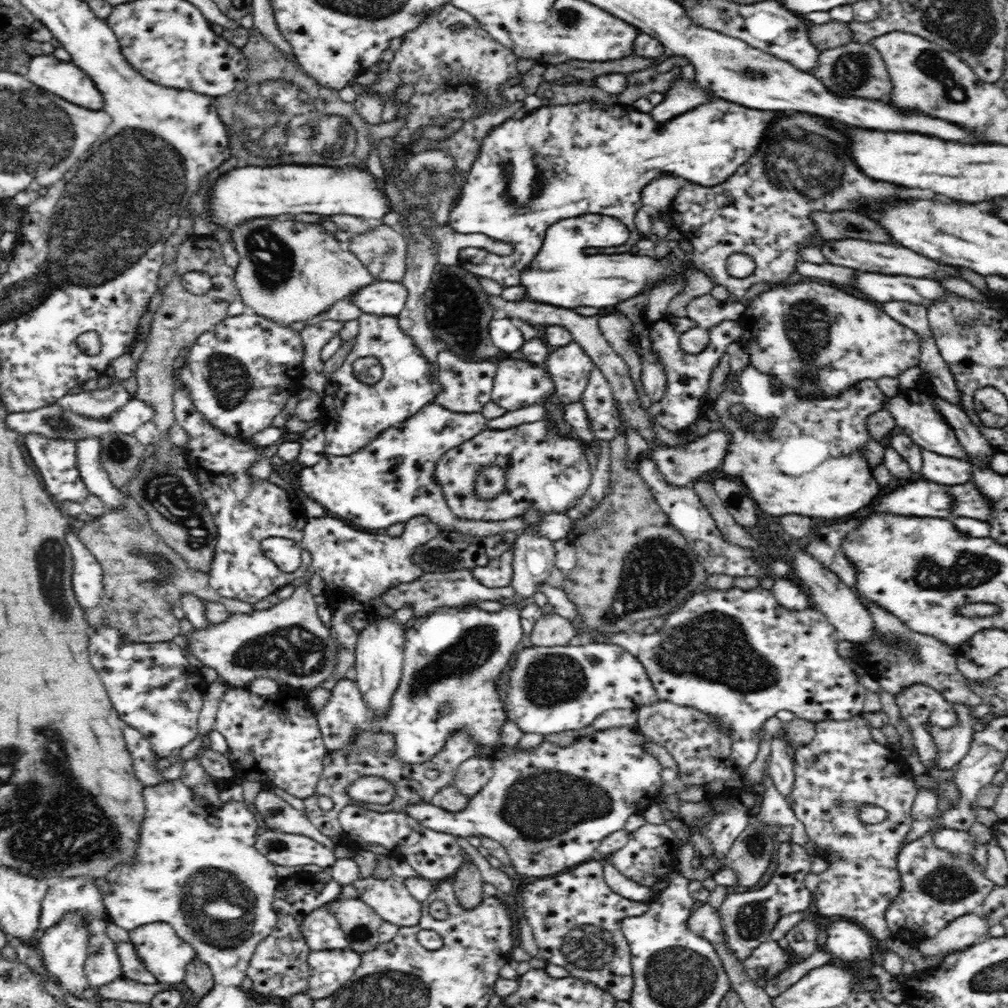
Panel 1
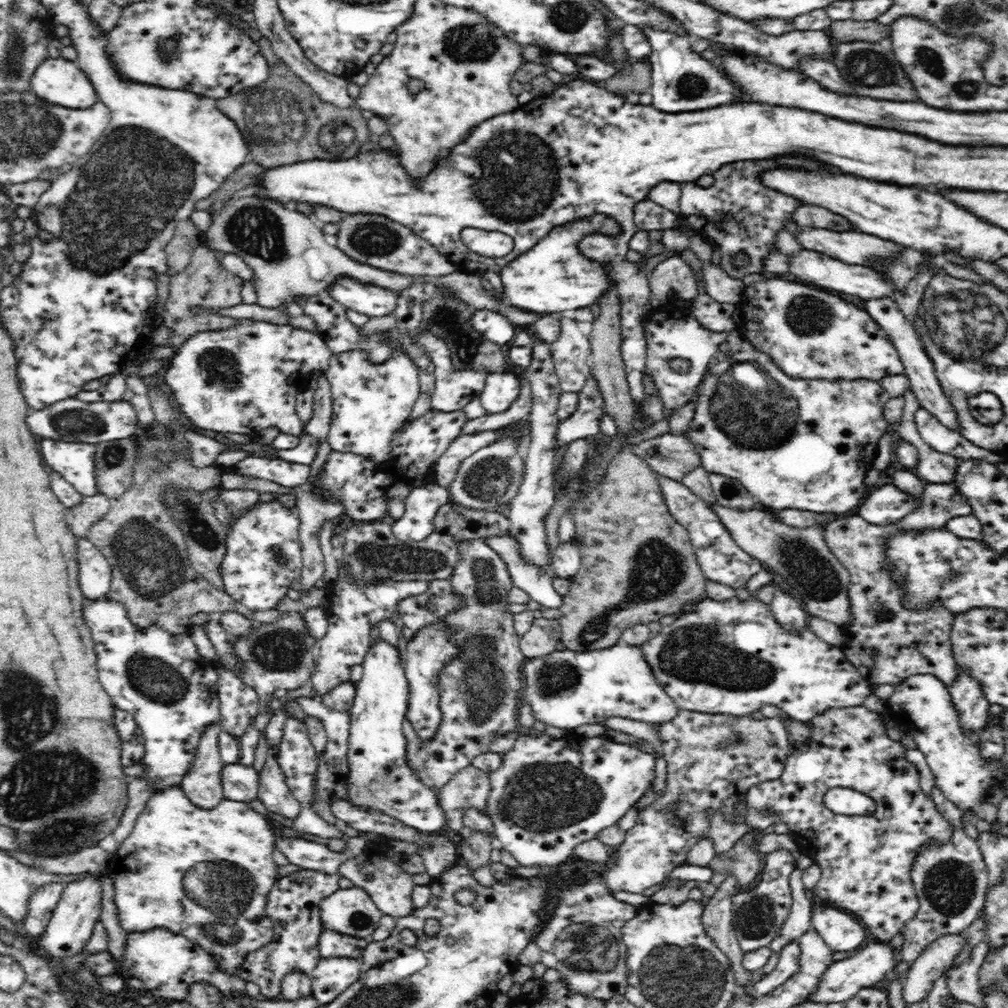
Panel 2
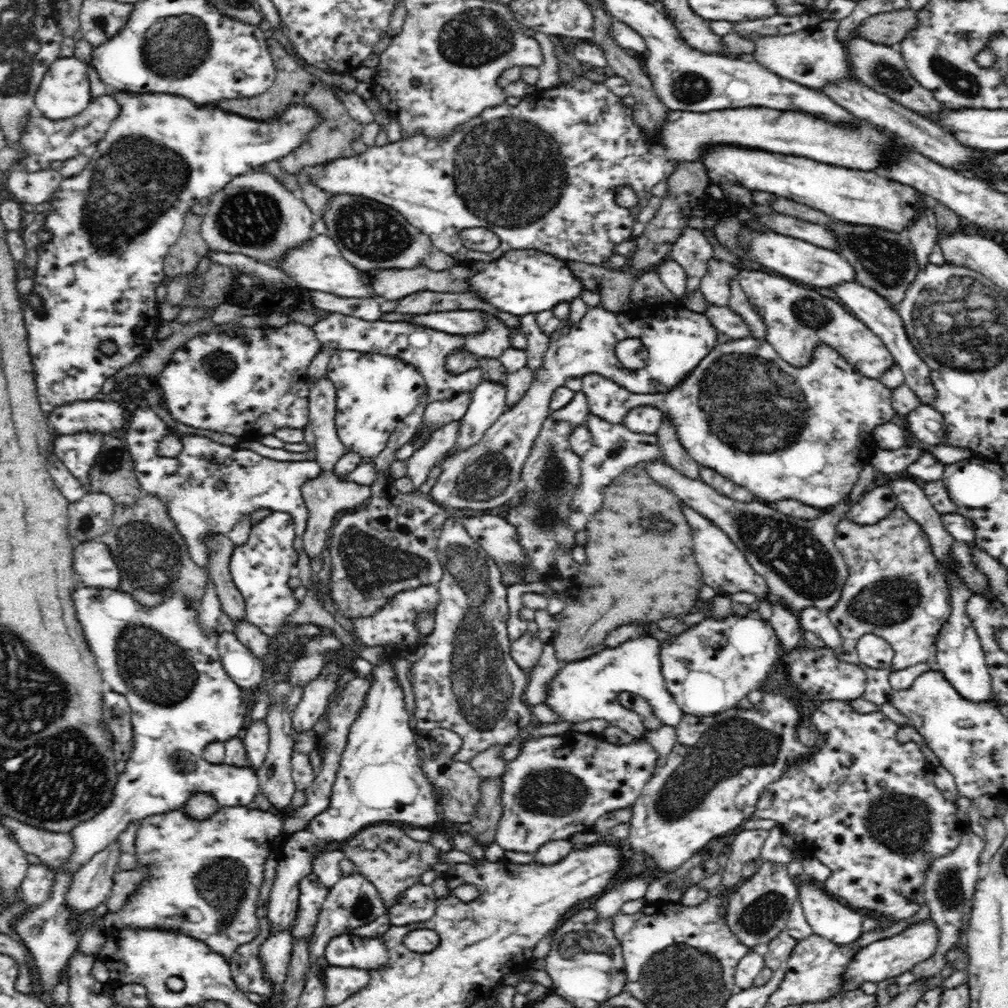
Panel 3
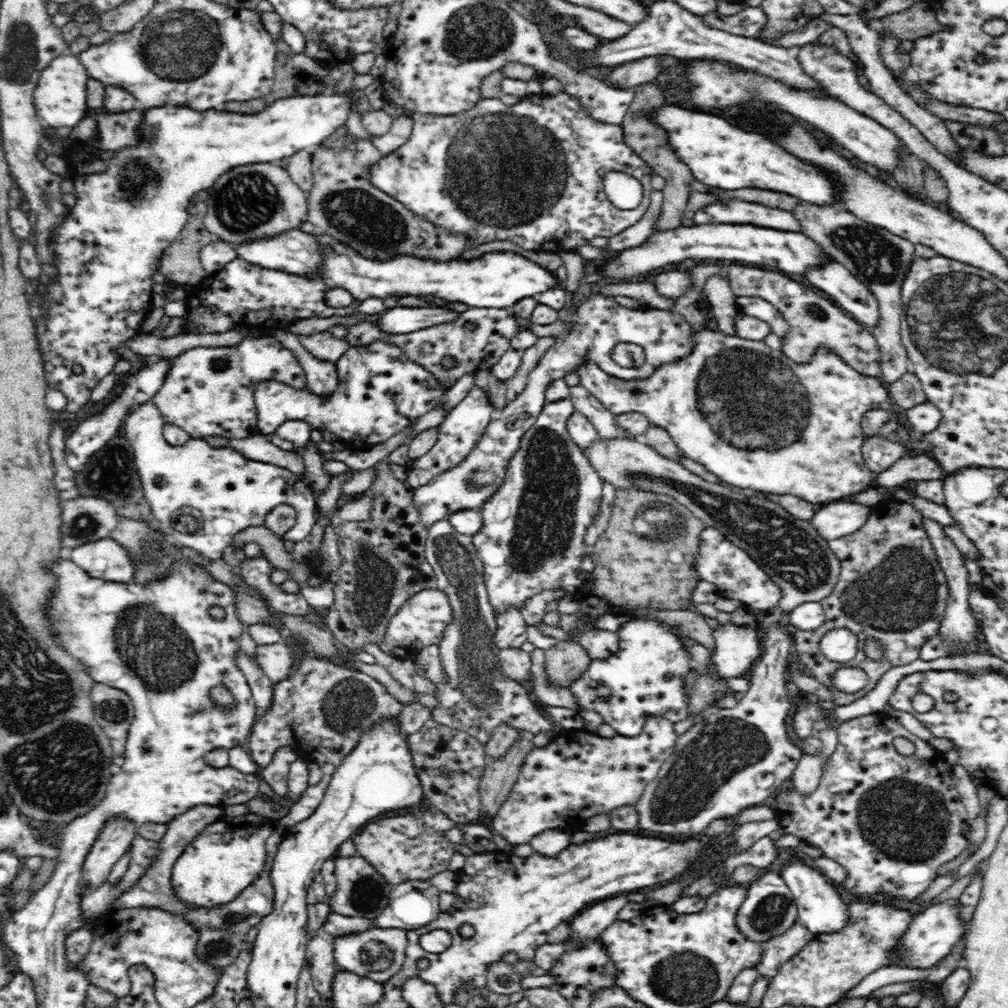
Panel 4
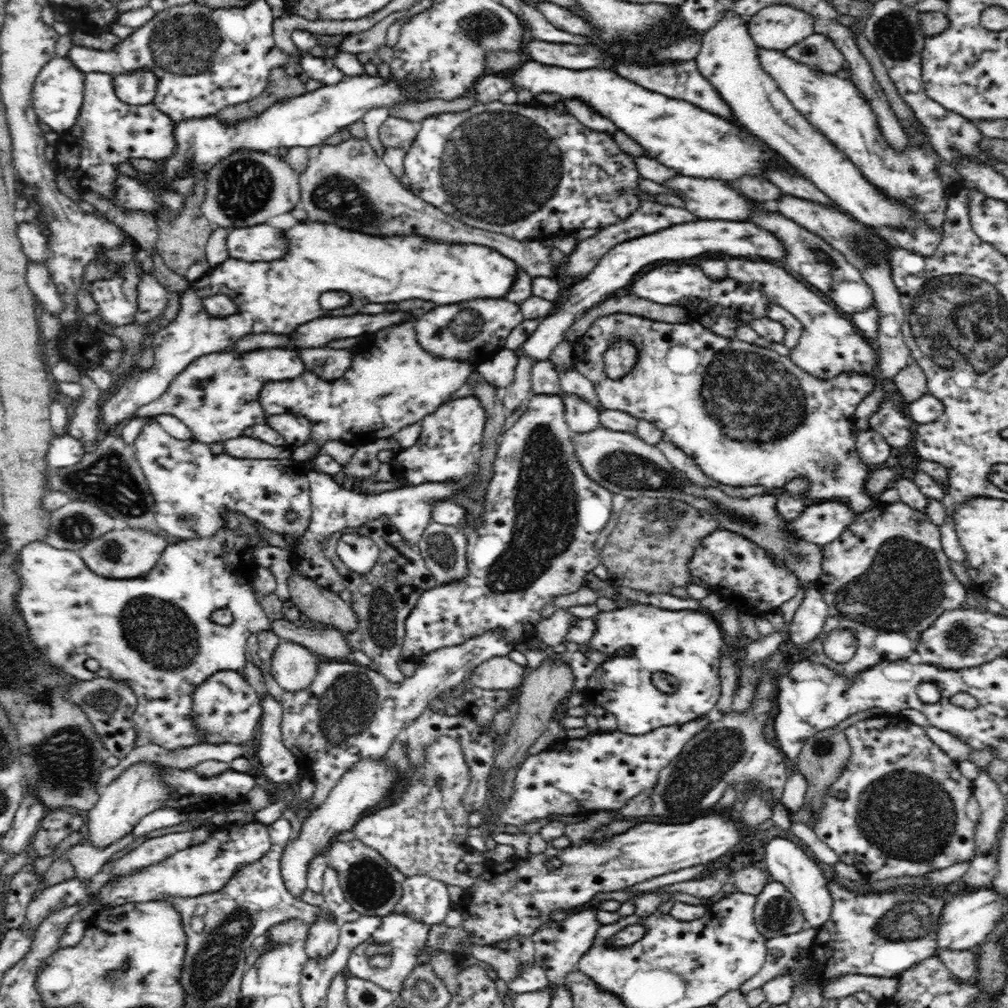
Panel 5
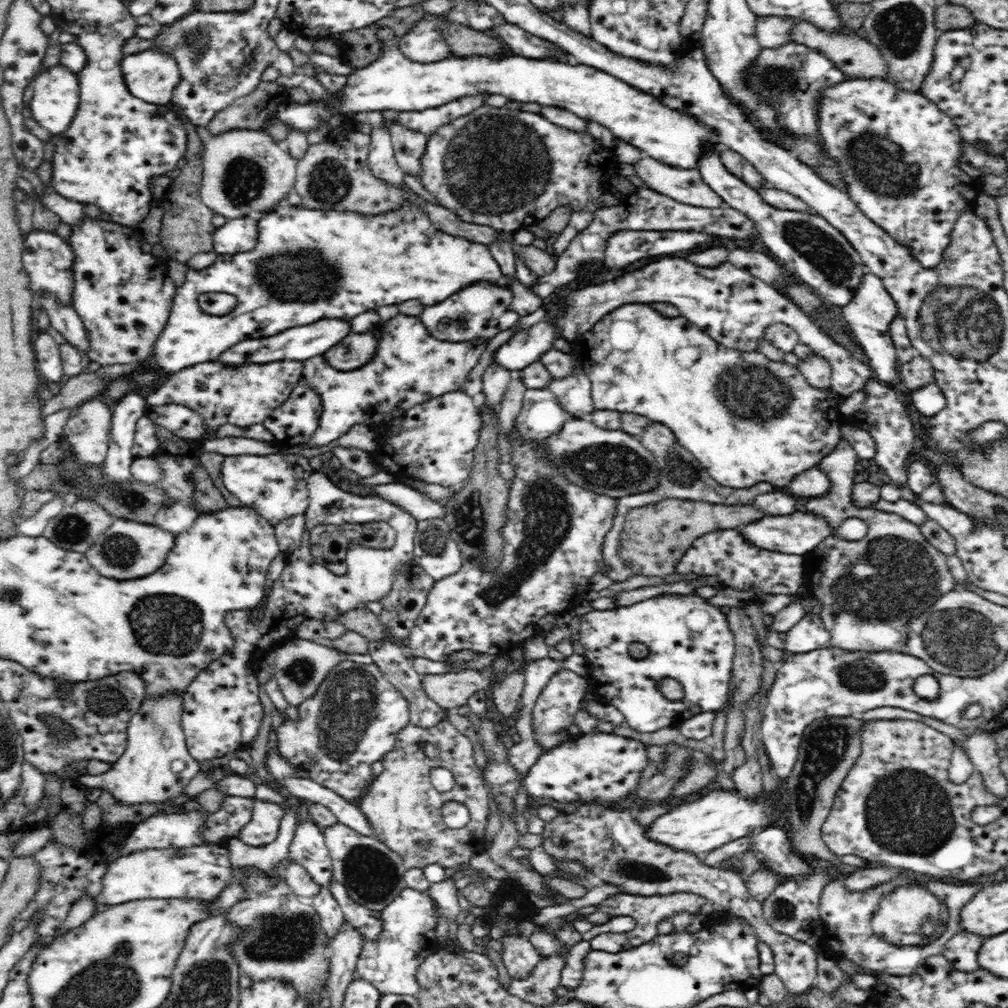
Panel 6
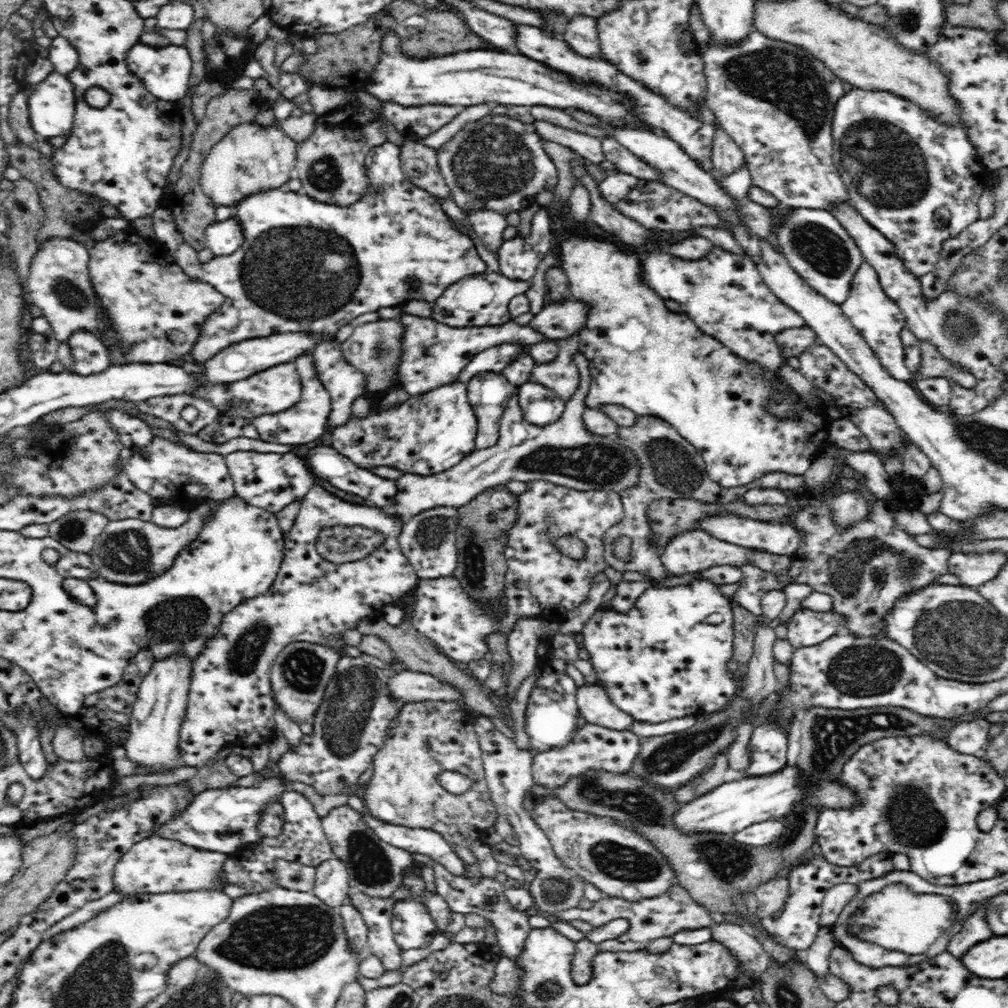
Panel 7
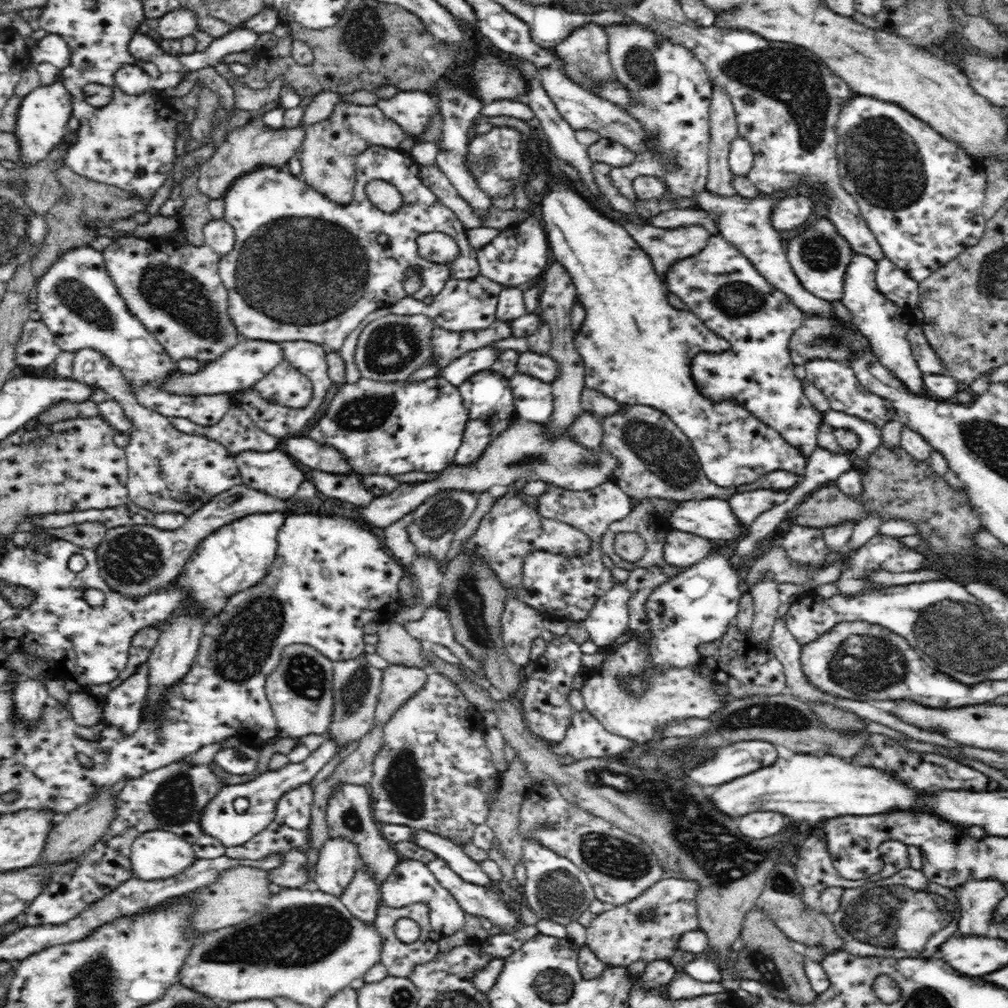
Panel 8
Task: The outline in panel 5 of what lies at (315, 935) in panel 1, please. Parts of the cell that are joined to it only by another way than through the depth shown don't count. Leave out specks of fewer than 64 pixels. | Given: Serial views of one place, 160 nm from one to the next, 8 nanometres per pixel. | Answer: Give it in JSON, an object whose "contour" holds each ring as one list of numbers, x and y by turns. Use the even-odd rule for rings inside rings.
{"contour":[[391,913,382,917,380,928,376,929,366,942,352,948,346,962,347,975,370,980,394,995,400,993,403,990,404,980,409,979,414,970,416,956,424,948,430,928,431,926,417,922,409,916,395,916]]}

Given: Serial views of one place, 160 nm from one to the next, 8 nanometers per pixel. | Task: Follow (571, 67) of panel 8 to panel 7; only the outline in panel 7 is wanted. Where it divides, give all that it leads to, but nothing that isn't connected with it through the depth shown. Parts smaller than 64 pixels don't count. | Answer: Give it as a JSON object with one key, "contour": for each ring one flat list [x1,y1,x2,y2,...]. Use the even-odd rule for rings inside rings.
{"contour":[[576,14,569,20,562,38,582,56,596,59,601,54,597,20]]}

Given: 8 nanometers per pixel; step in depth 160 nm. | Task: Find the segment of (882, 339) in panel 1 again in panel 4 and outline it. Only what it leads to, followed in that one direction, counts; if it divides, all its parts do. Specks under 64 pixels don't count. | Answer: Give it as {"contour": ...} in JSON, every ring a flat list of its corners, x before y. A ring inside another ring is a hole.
{"contour":[[746,264,728,266,727,276,730,286,737,297,759,296,782,313,782,317,788,322,788,332,780,336,781,350,790,361,807,364,812,359,814,350,825,346,838,354,854,371,860,372,860,375,878,378,881,376,881,352,876,337,869,328,861,325,820,294,812,292,810,288,804,290,798,282,782,276,782,272,768,272,758,266,754,268,750,266]]}

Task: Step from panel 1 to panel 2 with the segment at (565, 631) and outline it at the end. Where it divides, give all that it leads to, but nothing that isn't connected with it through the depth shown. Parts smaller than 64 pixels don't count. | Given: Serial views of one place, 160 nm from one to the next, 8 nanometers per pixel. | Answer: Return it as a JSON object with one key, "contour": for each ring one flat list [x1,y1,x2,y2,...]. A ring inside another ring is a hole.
{"contour":[[534,619,530,630,520,637,520,649,526,659,538,658,556,651,561,641,561,624,557,619]]}

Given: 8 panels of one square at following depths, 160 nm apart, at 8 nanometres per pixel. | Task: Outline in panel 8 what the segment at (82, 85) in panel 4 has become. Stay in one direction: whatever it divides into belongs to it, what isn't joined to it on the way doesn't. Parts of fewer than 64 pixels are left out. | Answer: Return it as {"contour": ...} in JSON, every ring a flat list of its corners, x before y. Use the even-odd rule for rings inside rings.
{"contour":[[59,77,49,85,39,85,23,97,17,114,17,129,15,131,21,146,21,158,24,161,20,167,32,167,34,164,45,160,49,152,68,133,66,125,72,113,72,95]]}

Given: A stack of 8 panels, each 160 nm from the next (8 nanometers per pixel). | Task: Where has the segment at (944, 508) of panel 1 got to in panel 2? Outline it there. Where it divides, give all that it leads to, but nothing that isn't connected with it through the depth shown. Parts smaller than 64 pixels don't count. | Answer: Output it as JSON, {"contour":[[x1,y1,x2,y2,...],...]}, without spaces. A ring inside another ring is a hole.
{"contour":[[886,484,866,496,858,514,864,520,876,525,889,525,902,520,904,516,922,508,922,495,918,498,908,496,892,484]]}

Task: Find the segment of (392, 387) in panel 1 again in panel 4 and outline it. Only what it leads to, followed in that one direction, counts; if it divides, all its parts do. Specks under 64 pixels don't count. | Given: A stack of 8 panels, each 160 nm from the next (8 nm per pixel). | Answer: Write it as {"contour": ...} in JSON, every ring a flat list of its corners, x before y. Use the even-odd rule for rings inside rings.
{"contour":[[384,341,351,346,335,365,339,384,328,400,278,382,258,384,254,399,260,435,276,433,288,420,300,420,308,422,313,430,328,429,349,449,364,450,386,442,415,419,436,409,443,396,439,382,428,370,408,360,400,348]]}

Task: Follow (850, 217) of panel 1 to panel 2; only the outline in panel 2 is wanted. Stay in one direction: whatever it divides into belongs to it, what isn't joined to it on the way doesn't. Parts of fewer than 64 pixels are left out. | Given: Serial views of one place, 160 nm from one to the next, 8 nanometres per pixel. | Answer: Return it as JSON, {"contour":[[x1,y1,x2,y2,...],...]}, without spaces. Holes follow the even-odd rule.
{"contour":[[800,205,793,212,793,220,802,227,825,228,838,232,856,231,854,225,848,224,848,219,839,214,827,211,823,206]]}

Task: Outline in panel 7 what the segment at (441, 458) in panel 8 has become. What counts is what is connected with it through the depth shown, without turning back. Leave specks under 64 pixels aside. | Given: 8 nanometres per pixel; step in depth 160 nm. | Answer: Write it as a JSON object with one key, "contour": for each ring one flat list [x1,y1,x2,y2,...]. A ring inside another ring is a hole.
{"contour":[[461,381,442,388,436,388,428,394,412,396,399,407,379,408,375,404,367,417,349,418,348,424,336,428,330,438,332,447,340,454,349,458,360,468,368,469,370,466,389,466,396,470,416,475,428,476,446,472,455,467,463,458,476,450,475,441,478,436,478,420,474,409,468,399,467,383]]}

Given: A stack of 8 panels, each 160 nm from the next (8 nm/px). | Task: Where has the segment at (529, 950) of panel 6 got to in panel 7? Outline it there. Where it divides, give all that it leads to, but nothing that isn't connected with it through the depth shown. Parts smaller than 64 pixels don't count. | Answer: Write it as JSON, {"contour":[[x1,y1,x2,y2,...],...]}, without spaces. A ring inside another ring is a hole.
{"contour":[[414,854,416,864,434,869,436,876,436,891,438,895,444,897,447,906,452,912,465,914,478,914,492,922,495,928,496,944,500,947,502,956,516,961,524,950,526,939,532,930,530,919,524,912,513,910,504,896,504,886,496,880,490,878,463,878,450,873,440,863,436,863,432,858,422,854]]}

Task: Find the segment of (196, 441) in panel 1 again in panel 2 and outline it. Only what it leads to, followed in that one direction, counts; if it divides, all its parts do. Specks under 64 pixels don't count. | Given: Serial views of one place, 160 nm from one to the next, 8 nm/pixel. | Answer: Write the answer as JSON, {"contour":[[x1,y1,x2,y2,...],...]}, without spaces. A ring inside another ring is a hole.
{"contour":[[274,500,258,502,246,511,228,516,230,524,224,526,226,540,224,558,220,562,220,579,224,592,241,602,249,610,274,609,286,596,292,580,300,578,303,569,303,554,299,539,300,519,295,509],[272,546,277,546,287,563,282,565]]}

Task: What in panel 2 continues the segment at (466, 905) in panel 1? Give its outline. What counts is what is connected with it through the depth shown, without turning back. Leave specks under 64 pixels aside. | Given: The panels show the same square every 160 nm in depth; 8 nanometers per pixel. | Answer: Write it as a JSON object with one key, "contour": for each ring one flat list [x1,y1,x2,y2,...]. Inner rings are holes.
{"contour":[[472,831,472,835,466,838,464,844,458,848,459,855,466,862,466,868,469,872,476,871,481,867,488,867,491,863,490,854,493,850,492,836,478,831]]}

